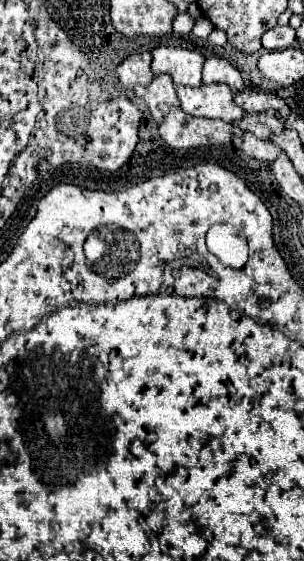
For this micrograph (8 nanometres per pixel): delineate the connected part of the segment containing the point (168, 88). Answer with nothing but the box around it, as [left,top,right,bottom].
[144,73,180,123]

